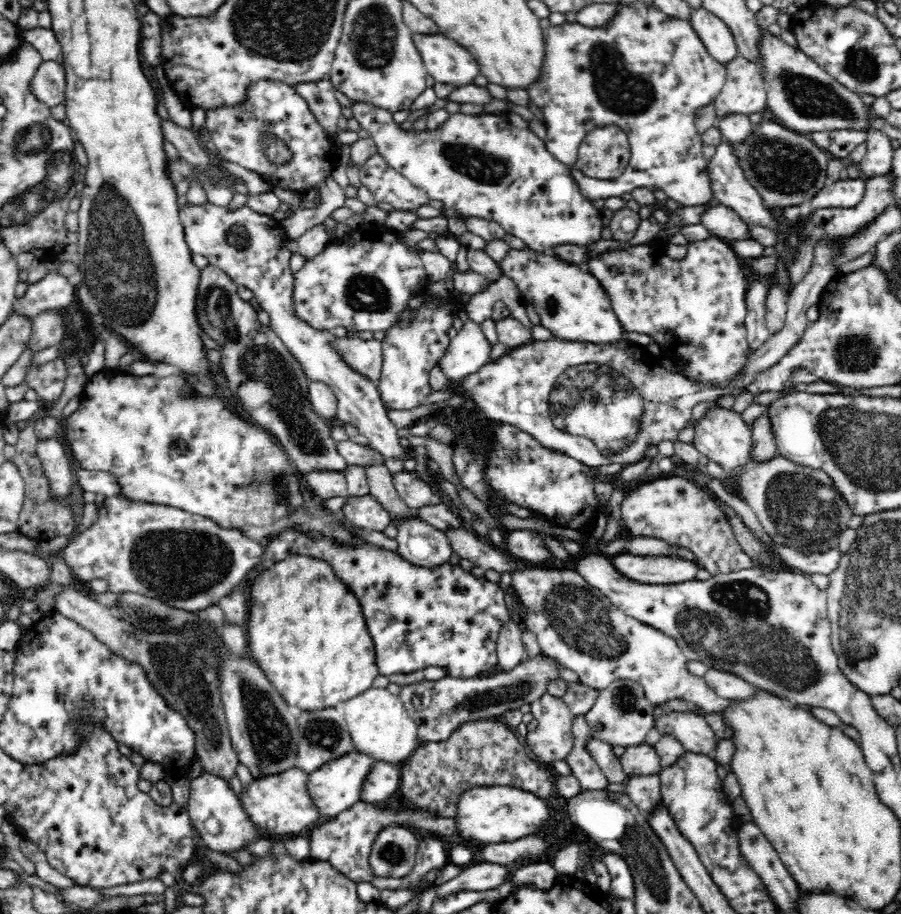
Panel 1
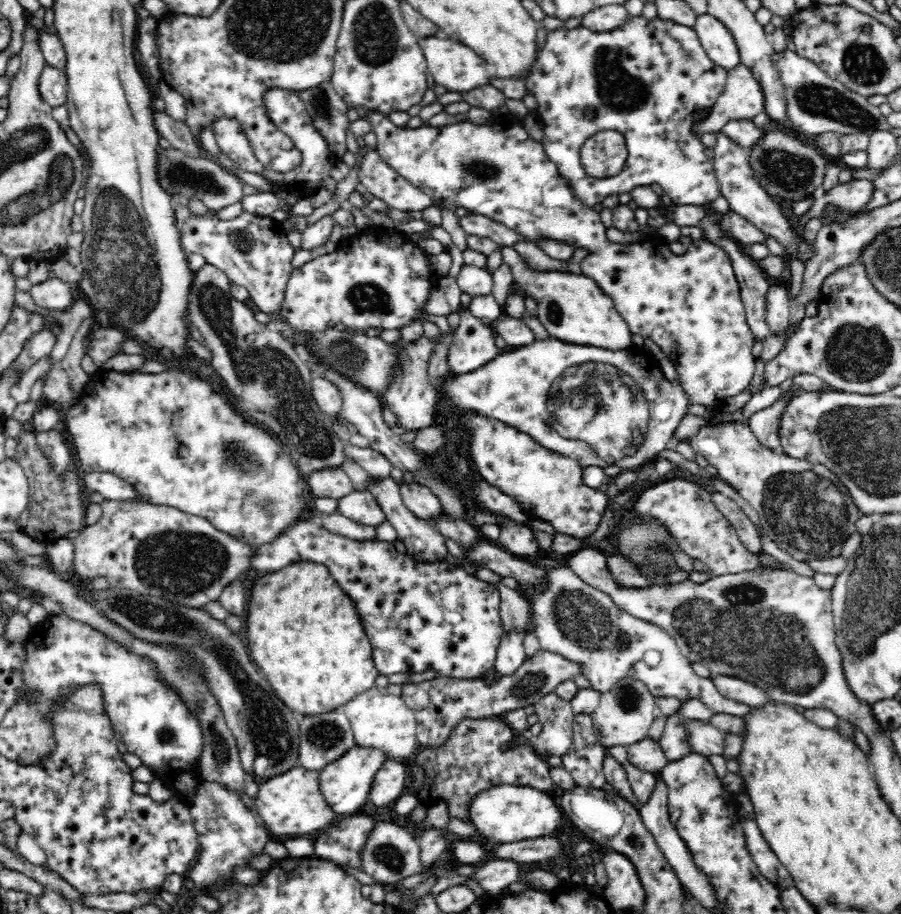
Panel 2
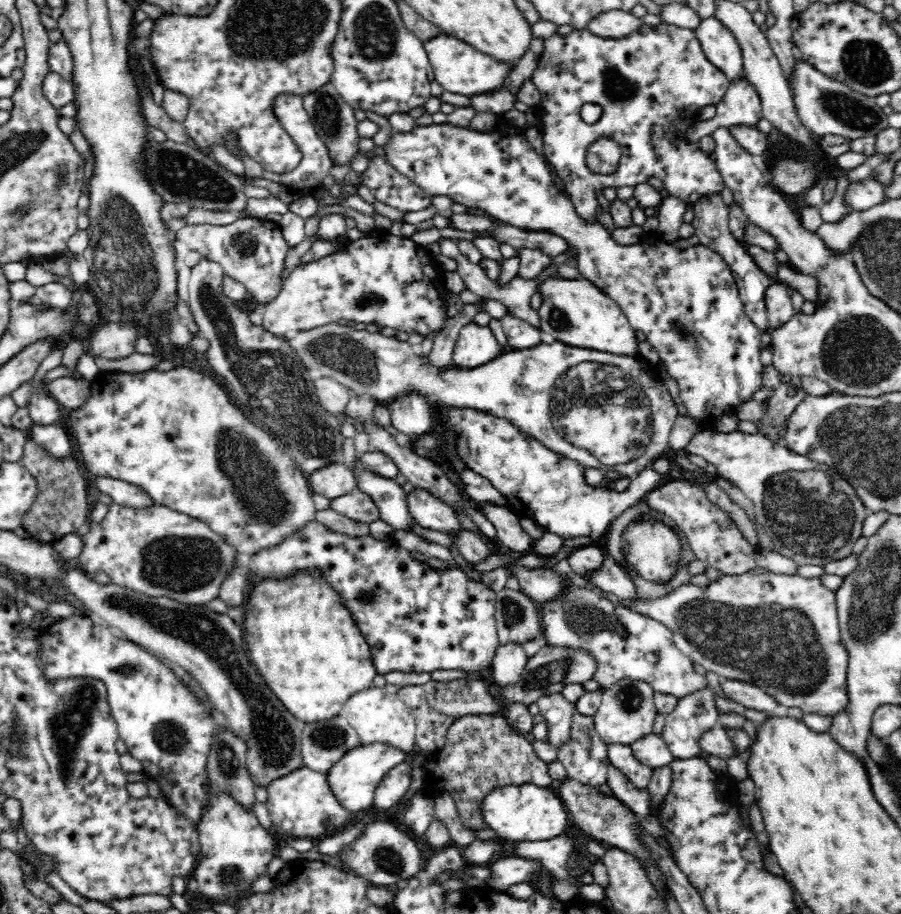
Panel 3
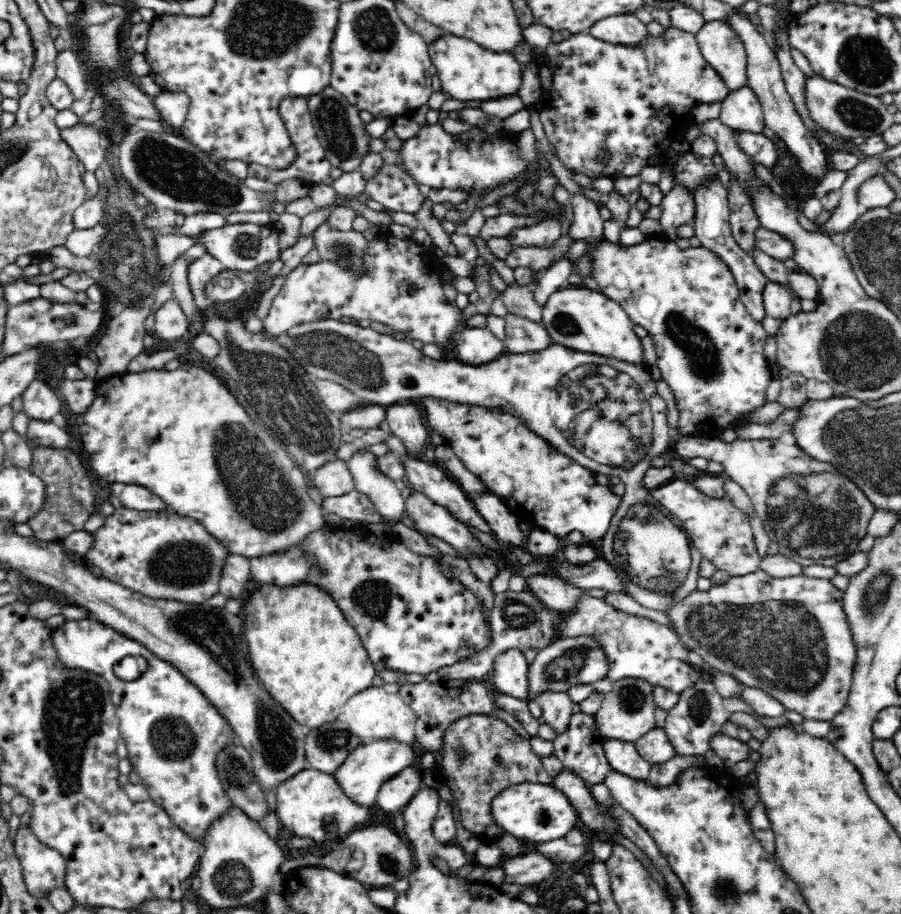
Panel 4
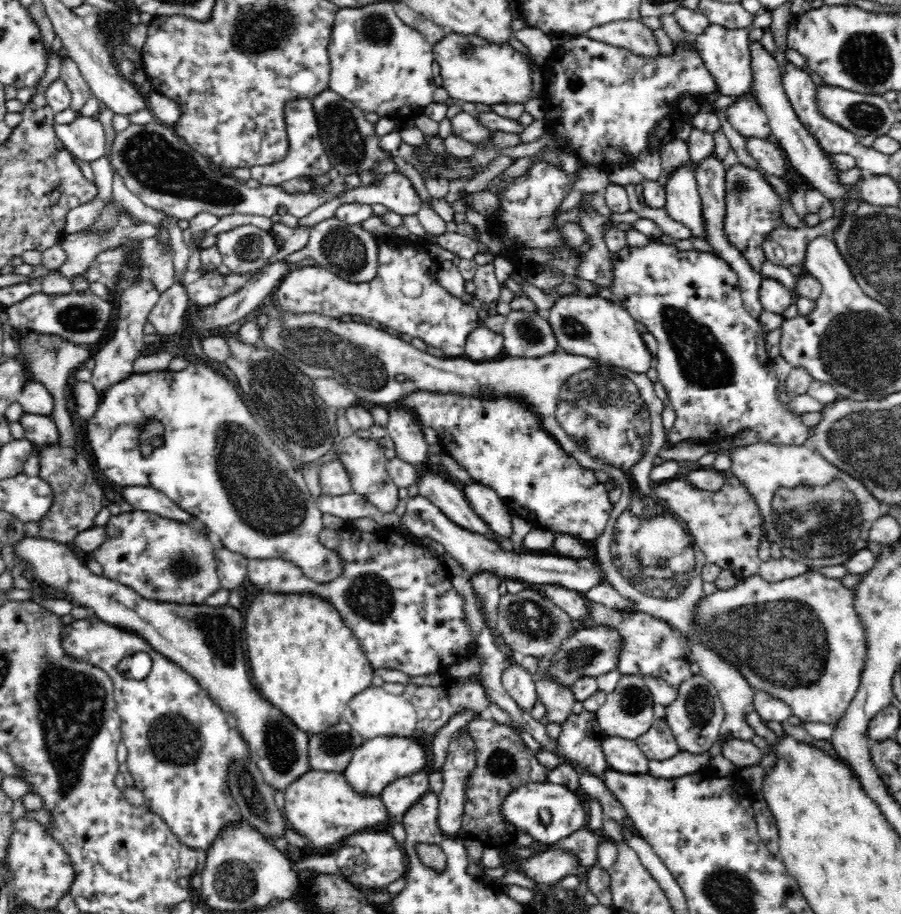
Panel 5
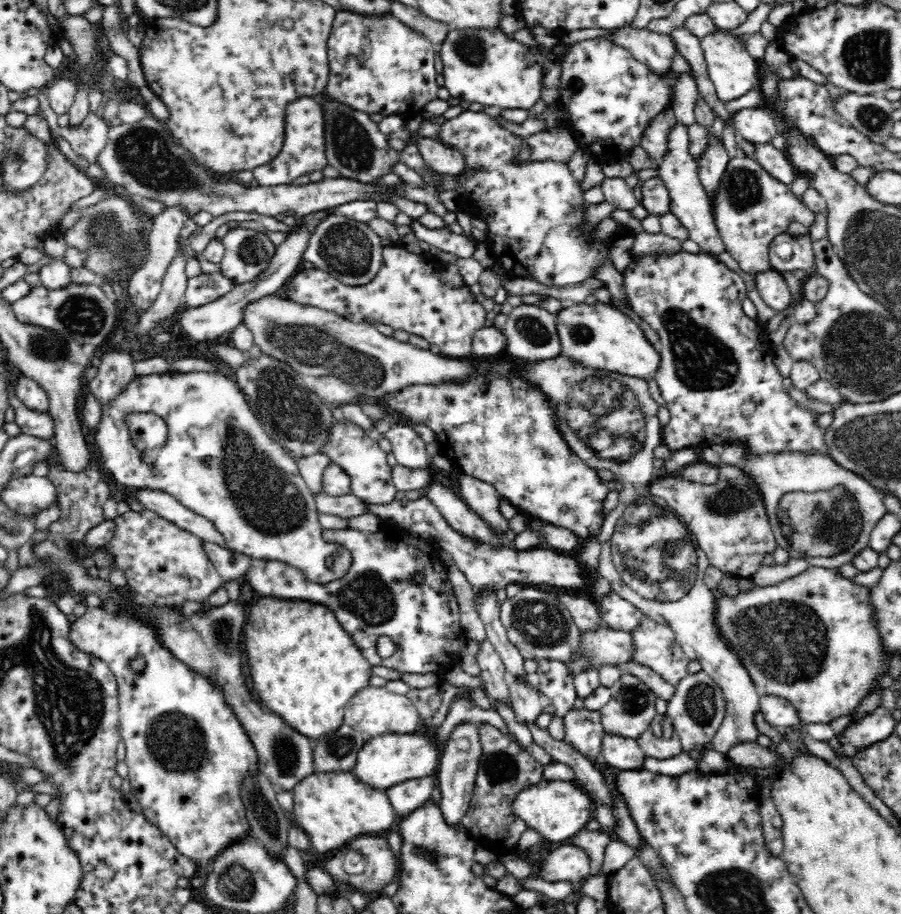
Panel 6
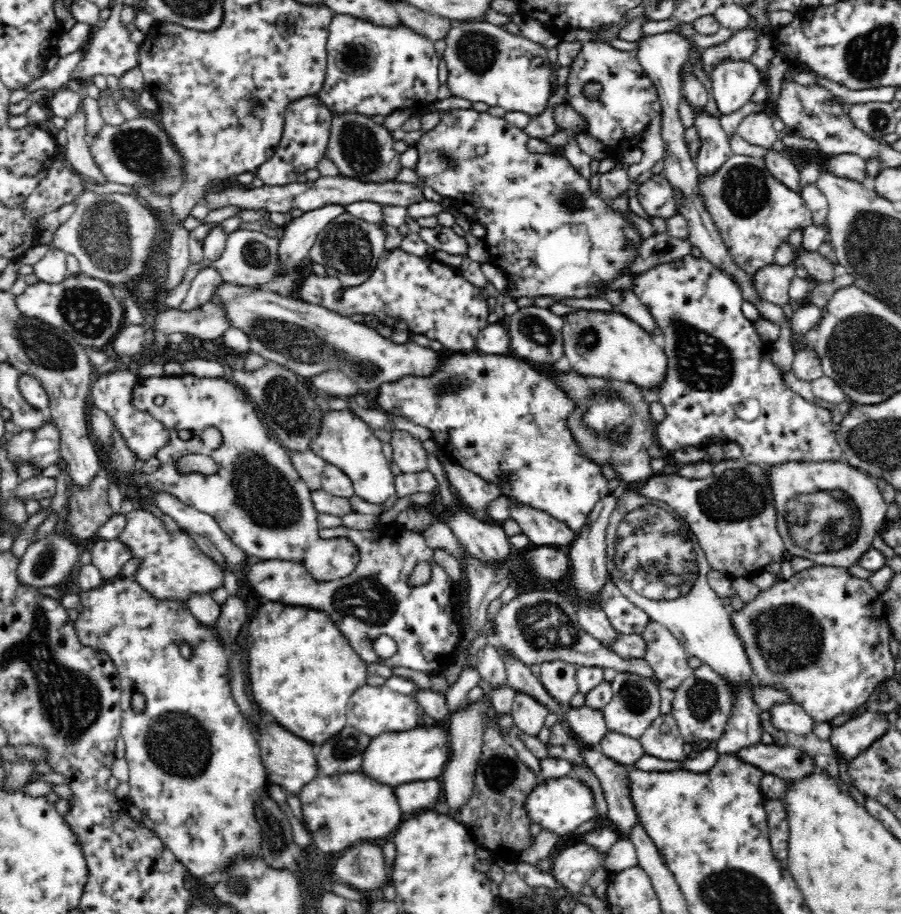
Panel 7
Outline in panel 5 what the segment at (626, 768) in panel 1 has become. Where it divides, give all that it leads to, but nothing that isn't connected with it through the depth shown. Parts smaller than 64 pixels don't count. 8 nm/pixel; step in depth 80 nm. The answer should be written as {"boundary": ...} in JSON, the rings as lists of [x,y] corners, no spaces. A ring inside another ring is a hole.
{"boundary":[[[656,718],[652,726],[635,742],[649,760],[664,761],[668,758],[673,758],[681,752],[676,739],[674,739],[672,729],[667,725],[665,718]]]}

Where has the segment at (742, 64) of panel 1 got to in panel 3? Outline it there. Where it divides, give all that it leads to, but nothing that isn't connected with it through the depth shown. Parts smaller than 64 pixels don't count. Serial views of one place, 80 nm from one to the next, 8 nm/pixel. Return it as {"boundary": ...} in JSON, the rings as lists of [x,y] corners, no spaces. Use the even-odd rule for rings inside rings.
{"boundary":[[[746,78],[729,83],[726,94],[716,105],[716,115],[708,121],[699,121],[690,126],[688,141],[697,143],[700,138],[711,135],[716,128],[731,126],[756,127],[763,114],[756,89]]]}

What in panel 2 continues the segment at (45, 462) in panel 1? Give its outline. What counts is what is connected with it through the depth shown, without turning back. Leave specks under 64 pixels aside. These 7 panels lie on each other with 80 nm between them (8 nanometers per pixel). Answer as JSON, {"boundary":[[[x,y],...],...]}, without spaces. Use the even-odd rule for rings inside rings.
{"boundary":[[[99,368],[84,385],[83,395],[80,397],[80,400],[66,411],[66,420],[62,426],[52,430],[40,430],[40,432],[34,430],[34,436],[40,450],[44,453],[44,456],[52,460],[53,471],[57,474],[66,472],[68,464],[72,460],[70,448],[68,448],[65,440],[65,436],[68,435],[74,442],[76,456],[80,460],[82,470],[85,470],[87,473],[112,473],[118,478],[129,482],[136,489],[142,501],[146,500],[148,503],[156,506],[171,506],[182,512],[202,517],[211,522],[220,532],[236,537],[241,542],[248,544],[248,547],[252,548],[253,551],[262,545],[275,542],[276,538],[285,533],[292,525],[305,520],[305,514],[308,512],[308,503],[312,500],[310,490],[308,489],[309,486],[307,485],[306,476],[299,471],[286,448],[279,441],[276,442],[277,439],[271,433],[266,434],[264,429],[250,424],[240,414],[236,414],[230,404],[226,402],[226,398],[214,391],[214,388],[208,382],[204,382],[200,378],[186,376],[186,373],[176,369],[167,369],[154,374],[141,371],[121,373],[115,370]]]}

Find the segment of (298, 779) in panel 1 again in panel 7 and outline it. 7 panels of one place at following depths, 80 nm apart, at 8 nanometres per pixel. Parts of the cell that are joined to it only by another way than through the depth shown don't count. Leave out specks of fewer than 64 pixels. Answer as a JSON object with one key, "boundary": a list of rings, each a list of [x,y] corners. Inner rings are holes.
{"boundary":[[[361,772],[340,774],[340,776],[319,776],[310,784],[306,784],[299,794],[304,819],[309,833],[312,835],[312,845],[322,852],[345,851],[361,842],[383,843],[392,837],[392,834],[404,822],[405,814],[402,813],[395,788],[374,781],[372,777],[363,775]]]}

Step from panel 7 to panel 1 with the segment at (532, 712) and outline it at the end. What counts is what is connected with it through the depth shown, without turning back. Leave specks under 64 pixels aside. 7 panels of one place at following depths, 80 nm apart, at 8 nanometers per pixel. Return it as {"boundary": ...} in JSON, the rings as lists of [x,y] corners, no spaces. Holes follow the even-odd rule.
{"boundary":[[[513,620],[506,621],[497,638],[497,665],[504,671],[512,670],[527,656],[522,647],[523,626]]]}

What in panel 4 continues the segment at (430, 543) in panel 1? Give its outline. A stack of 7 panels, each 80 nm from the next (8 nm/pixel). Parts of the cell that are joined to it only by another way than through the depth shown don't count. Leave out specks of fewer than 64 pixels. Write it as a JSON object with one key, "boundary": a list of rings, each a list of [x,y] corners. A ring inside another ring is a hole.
{"boundary":[[[365,448],[355,451],[346,464],[353,478],[354,489],[366,494],[376,510],[388,520],[394,520],[395,524],[402,518],[405,499],[402,498],[399,484],[379,469],[377,458]]]}

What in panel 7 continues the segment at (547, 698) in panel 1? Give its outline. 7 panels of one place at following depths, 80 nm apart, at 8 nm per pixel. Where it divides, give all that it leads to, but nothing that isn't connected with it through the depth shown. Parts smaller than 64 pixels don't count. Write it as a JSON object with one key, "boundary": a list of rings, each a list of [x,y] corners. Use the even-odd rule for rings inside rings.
{"boundary":[[[562,660],[543,662],[540,665],[540,680],[544,688],[562,706],[570,707],[572,696],[579,692],[577,667]]]}

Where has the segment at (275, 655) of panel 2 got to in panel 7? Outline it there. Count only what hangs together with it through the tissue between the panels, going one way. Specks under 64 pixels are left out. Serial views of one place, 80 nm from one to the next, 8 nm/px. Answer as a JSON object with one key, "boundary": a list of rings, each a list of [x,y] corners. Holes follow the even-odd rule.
{"boundary":[[[263,601],[248,624],[248,676],[256,704],[280,726],[311,744],[322,744],[347,725],[346,711],[352,693],[366,684],[366,662],[322,610]]]}

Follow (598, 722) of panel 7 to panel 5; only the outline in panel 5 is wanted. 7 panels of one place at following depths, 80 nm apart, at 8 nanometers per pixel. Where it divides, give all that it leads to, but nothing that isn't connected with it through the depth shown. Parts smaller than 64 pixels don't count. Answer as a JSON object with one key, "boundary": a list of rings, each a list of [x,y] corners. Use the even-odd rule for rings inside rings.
{"boundary":[[[584,709],[578,714],[572,713],[566,721],[562,722],[561,726],[562,732],[560,733],[560,738],[558,738],[558,753],[562,757],[566,757],[574,765],[588,767],[588,771],[592,775],[602,776],[610,770],[602,747],[606,734],[599,727],[595,712]]]}

